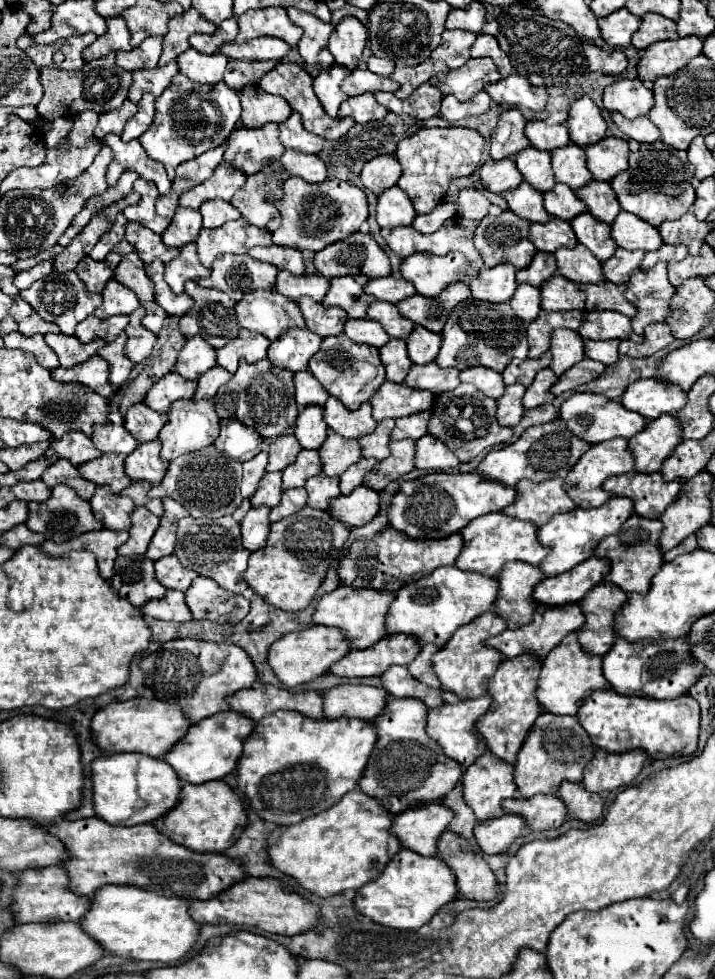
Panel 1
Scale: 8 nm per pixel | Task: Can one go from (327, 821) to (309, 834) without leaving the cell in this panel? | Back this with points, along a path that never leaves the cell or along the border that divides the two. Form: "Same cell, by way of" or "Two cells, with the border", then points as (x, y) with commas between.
Same cell, by way of (317, 823)

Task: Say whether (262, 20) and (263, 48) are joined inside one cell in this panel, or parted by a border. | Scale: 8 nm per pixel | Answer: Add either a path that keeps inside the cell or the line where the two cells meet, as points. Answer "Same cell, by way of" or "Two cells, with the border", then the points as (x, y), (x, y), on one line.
Two cells, with the border (235, 42), (244, 43), (251, 39), (266, 37), (282, 39), (283, 41), (289, 43), (289, 45), (292, 45), (292, 47)

